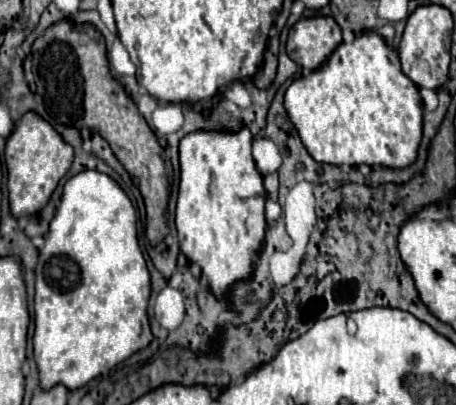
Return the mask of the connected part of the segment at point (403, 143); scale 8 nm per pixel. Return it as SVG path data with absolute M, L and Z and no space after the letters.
M362 32L354 42L342 42L326 62L298 80L294 80L284 96L284 106L294 122L302 144L310 156L326 164L370 164L404 168L412 164L422 138L422 98L418 86L402 72L398 54L376 32Z

